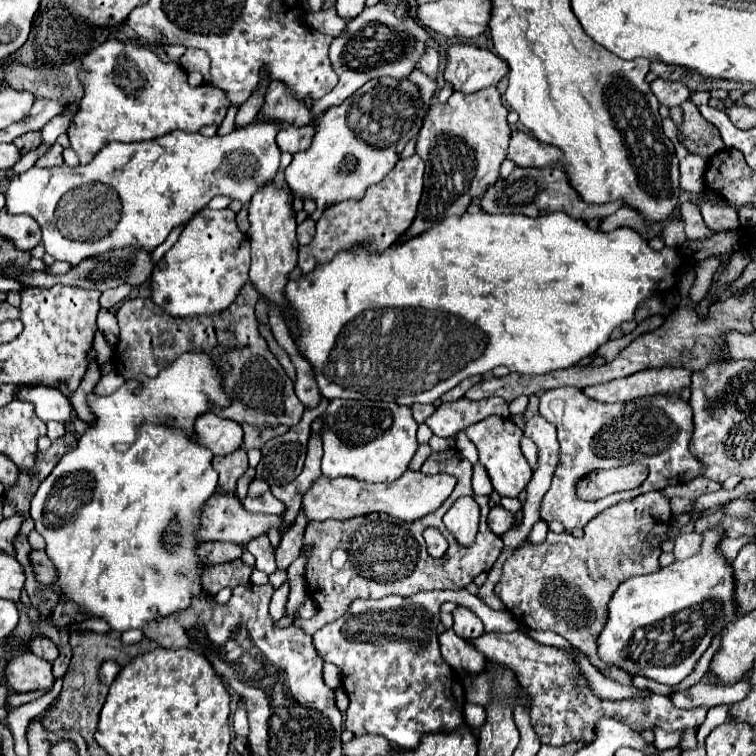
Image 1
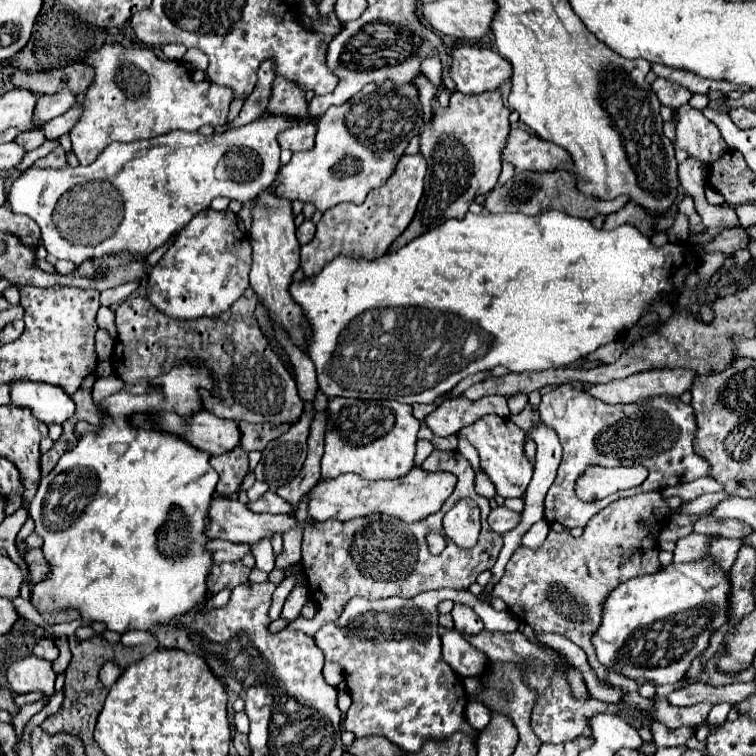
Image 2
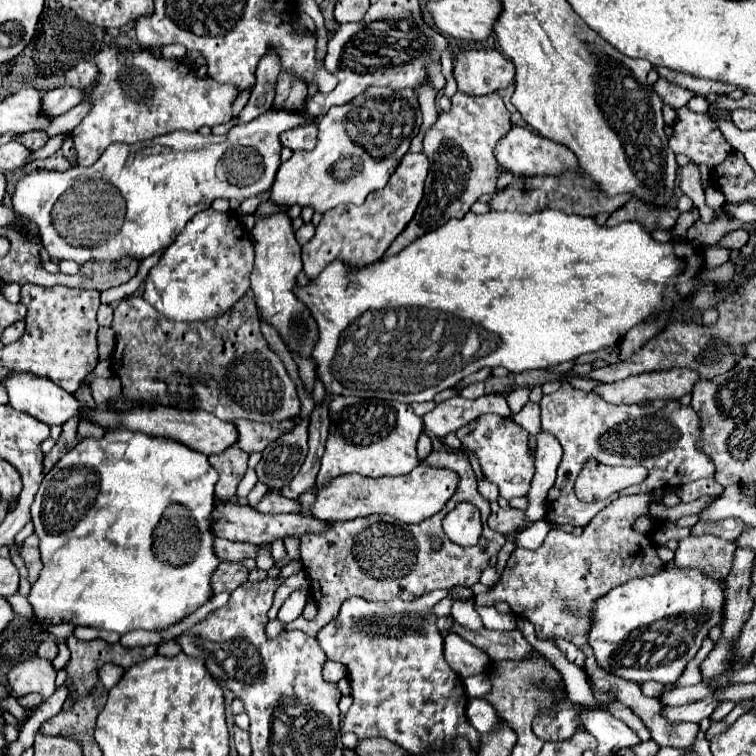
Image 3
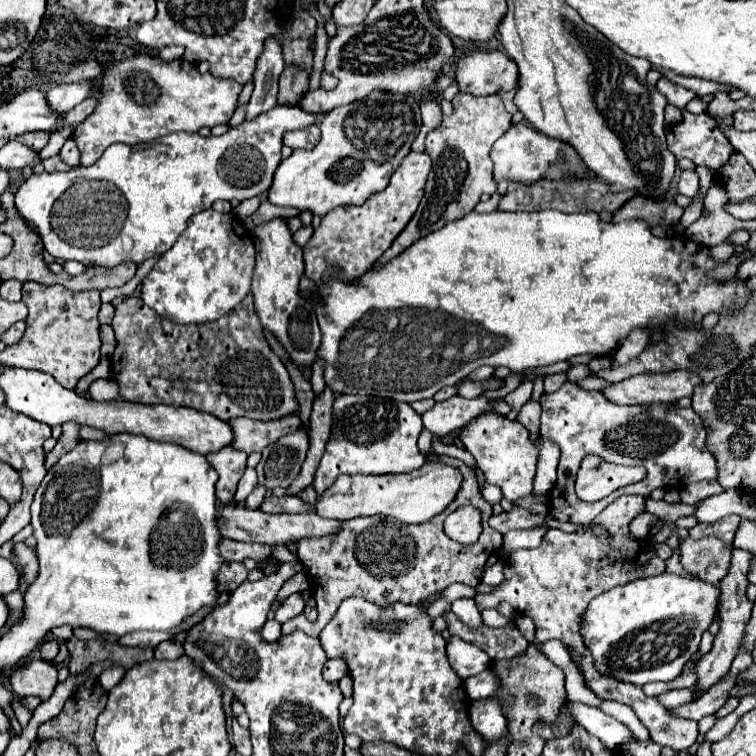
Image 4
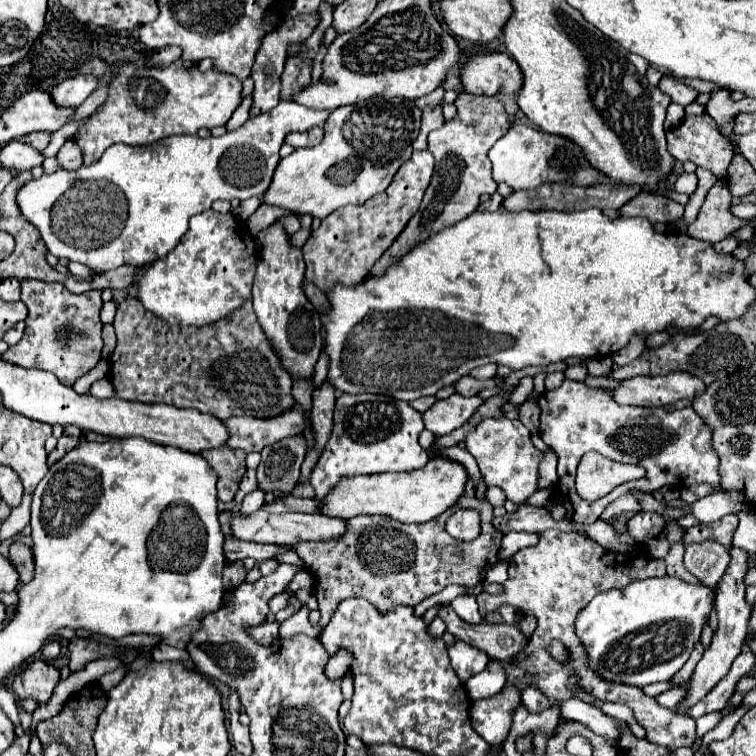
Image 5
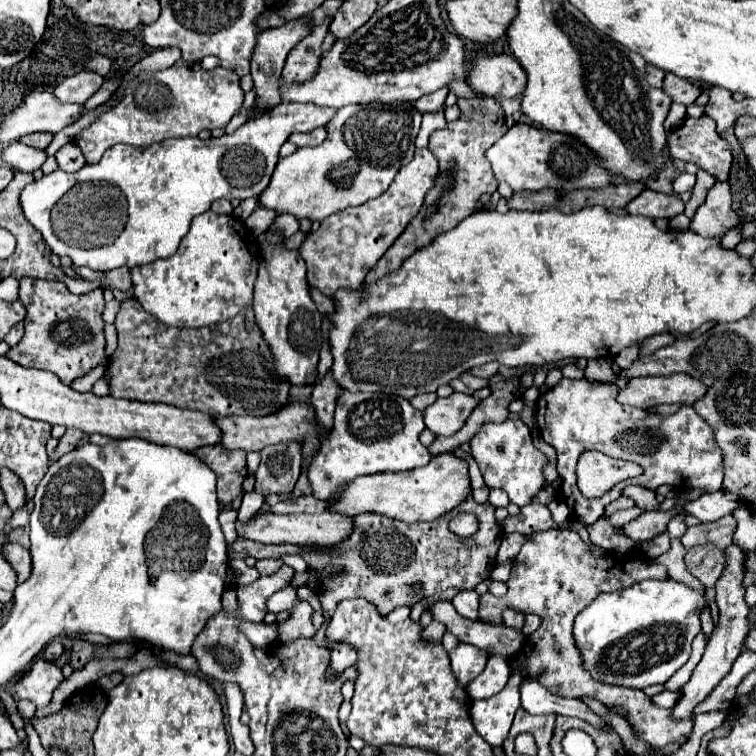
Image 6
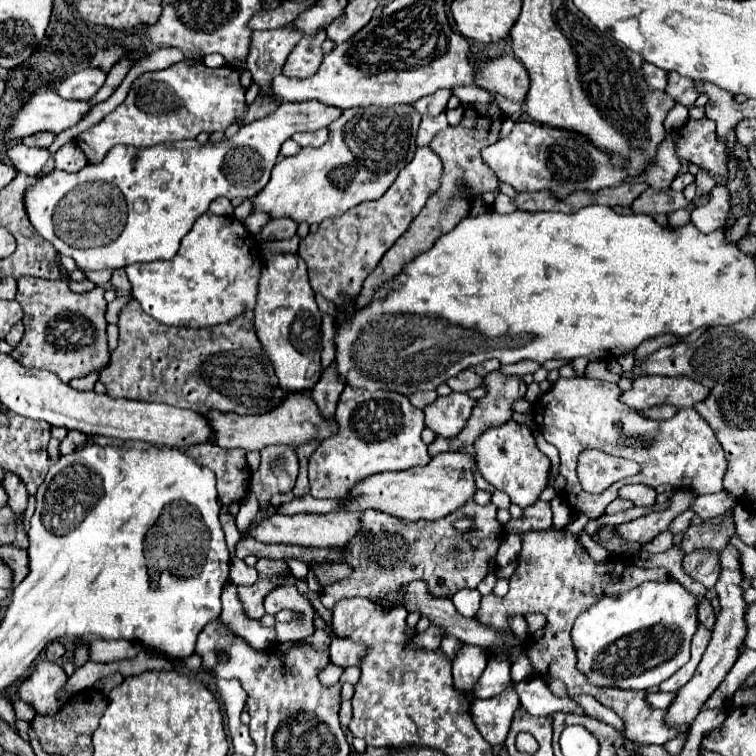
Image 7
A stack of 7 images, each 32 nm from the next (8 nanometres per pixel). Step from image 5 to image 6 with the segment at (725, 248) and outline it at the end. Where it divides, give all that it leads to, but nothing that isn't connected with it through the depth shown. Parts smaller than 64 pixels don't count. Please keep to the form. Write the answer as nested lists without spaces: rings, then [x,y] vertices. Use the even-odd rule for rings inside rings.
[[[741,218],[741,224],[729,230],[722,238],[720,245],[726,249],[733,249],[742,240],[742,226],[746,223],[745,218]]]

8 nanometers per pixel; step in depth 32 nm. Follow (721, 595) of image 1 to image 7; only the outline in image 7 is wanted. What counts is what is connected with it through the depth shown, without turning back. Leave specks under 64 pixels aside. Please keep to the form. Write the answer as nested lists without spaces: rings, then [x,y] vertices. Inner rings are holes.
[[[676,580],[644,582],[616,596],[602,596],[582,612],[572,628],[578,668],[596,686],[646,690],[668,680],[690,660],[690,640],[698,628],[700,600]]]

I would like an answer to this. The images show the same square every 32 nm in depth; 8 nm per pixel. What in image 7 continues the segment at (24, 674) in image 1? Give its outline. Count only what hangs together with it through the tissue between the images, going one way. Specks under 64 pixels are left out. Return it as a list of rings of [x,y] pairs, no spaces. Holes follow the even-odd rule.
[[[38,660],[32,674],[18,684],[16,692],[22,700],[30,702],[38,714],[56,714],[60,710],[56,708],[56,694],[62,690],[66,680],[68,676],[58,664]]]

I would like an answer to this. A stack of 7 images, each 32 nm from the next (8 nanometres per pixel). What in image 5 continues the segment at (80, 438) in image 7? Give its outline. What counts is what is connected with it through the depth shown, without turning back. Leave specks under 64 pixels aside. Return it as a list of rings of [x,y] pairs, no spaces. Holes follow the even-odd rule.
[[[64,426],[64,434],[58,440],[58,446],[48,454],[48,466],[52,466],[54,462],[58,462],[66,452],[70,452],[82,438],[80,428],[76,426]]]

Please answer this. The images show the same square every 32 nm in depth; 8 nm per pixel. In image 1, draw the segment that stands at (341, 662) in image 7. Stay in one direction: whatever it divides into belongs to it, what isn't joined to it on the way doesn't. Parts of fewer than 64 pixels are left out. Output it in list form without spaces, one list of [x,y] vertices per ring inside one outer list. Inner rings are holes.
[[[324,664],[322,678],[324,678],[326,686],[330,686],[332,690],[336,690],[340,686],[340,670],[334,664]]]

